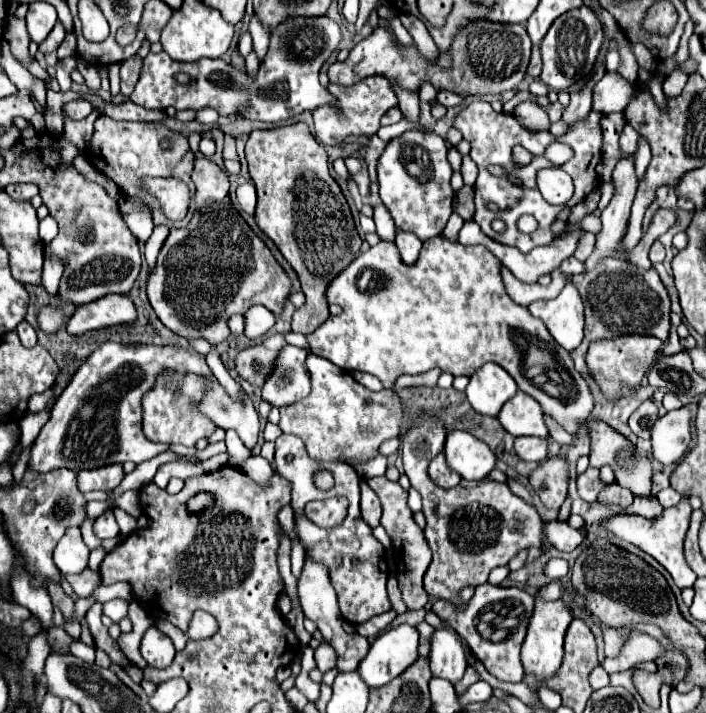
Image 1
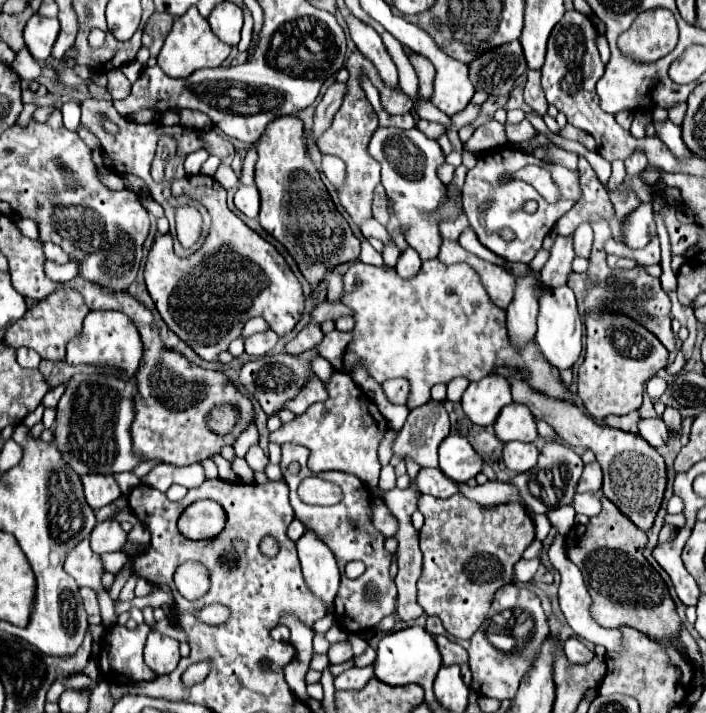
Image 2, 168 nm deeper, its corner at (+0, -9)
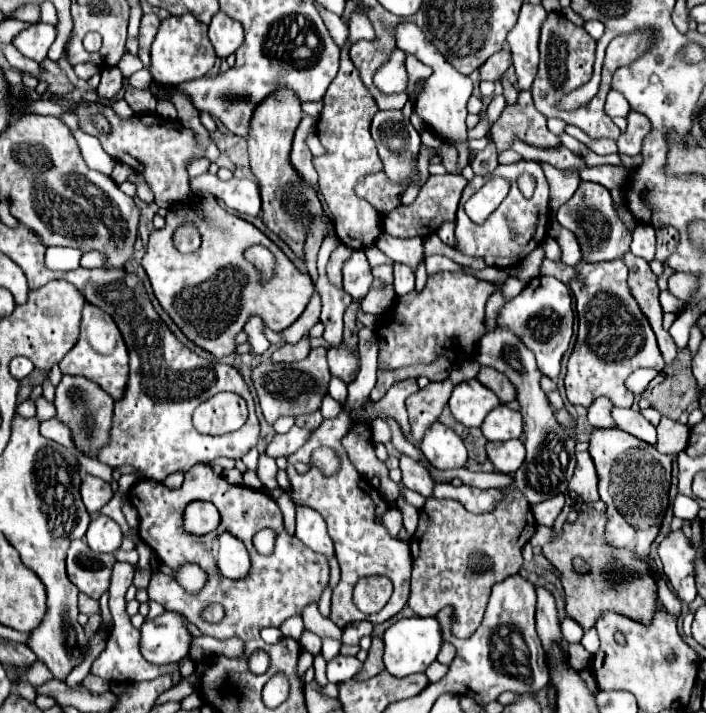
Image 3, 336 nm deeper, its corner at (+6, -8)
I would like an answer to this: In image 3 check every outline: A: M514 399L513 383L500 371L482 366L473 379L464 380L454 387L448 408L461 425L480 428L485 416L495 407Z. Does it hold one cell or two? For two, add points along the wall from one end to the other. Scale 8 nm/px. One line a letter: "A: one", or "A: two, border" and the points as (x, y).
A: two, border (473, 378), (483, 383), (502, 403)

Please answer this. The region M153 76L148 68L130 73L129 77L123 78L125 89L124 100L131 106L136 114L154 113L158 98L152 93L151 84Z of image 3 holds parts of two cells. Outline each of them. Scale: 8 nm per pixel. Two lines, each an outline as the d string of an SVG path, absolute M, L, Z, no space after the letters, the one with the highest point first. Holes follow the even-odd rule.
M143 67L143 69L138 70L137 72L130 73L128 77L128 83L137 89L149 89L151 84L154 82L153 76L149 72L148 68Z
M127 77L123 79L123 88L125 89L124 100L131 106L133 111L138 115L154 113L158 98L152 93L151 88L146 90L133 88L133 86L128 83Z

